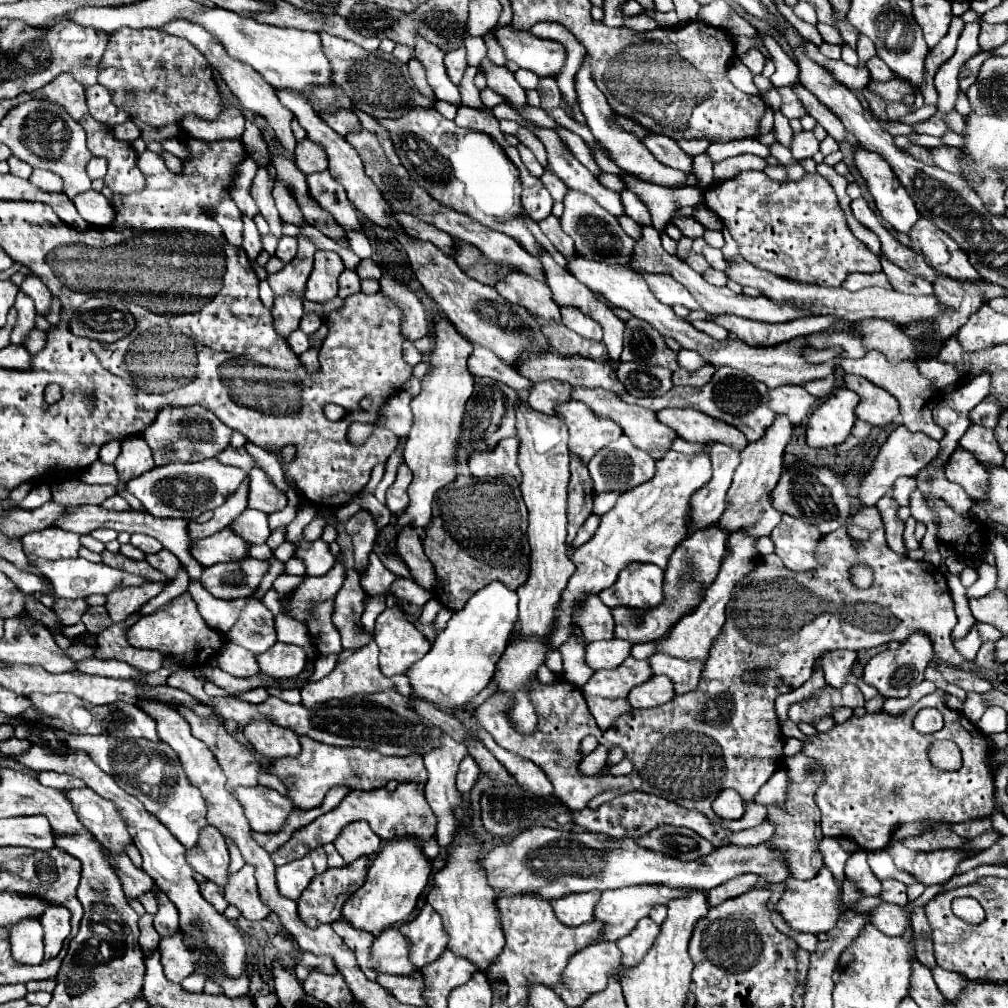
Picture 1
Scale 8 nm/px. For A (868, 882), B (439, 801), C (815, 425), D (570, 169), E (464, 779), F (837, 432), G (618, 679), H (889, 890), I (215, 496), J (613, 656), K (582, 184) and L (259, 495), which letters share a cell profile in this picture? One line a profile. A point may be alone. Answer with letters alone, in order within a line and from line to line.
A
B
C F
D K
E
G
H
I
J
L

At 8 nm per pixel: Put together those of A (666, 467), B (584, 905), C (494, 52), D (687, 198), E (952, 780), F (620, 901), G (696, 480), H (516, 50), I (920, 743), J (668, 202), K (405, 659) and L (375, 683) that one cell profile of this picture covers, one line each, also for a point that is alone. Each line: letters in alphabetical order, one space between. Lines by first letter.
A G
B
C
D J
E I
F
H
K
L

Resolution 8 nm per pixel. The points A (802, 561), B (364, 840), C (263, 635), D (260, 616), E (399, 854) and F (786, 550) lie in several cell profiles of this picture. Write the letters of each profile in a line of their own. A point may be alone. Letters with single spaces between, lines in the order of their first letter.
A F
B
C D
E

